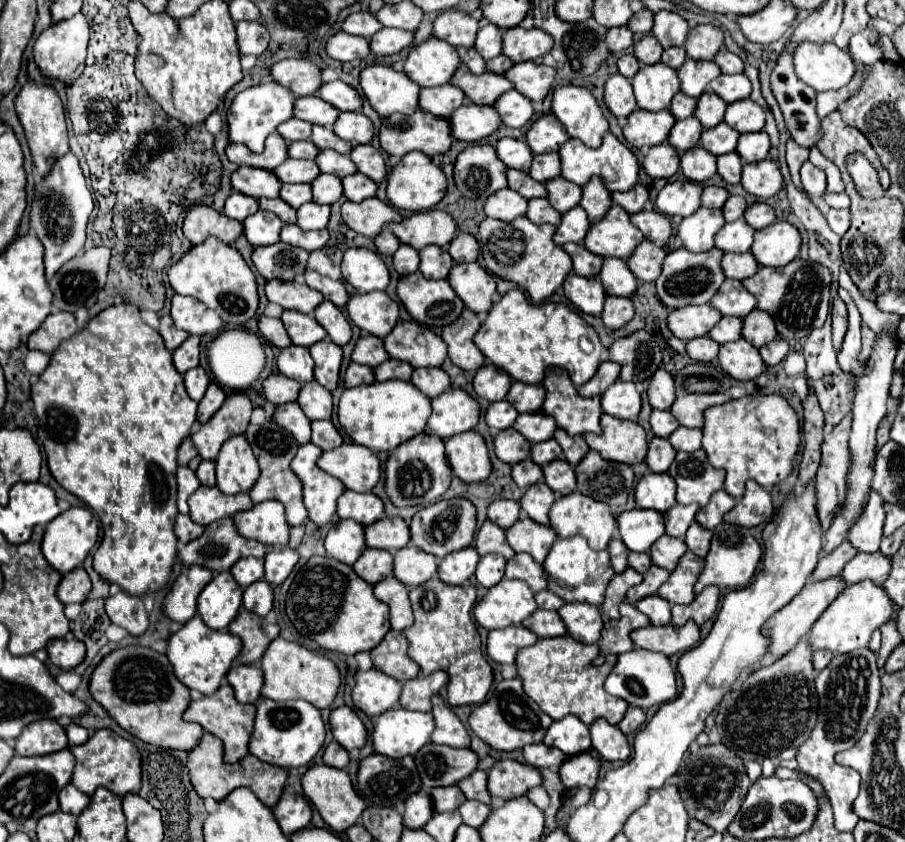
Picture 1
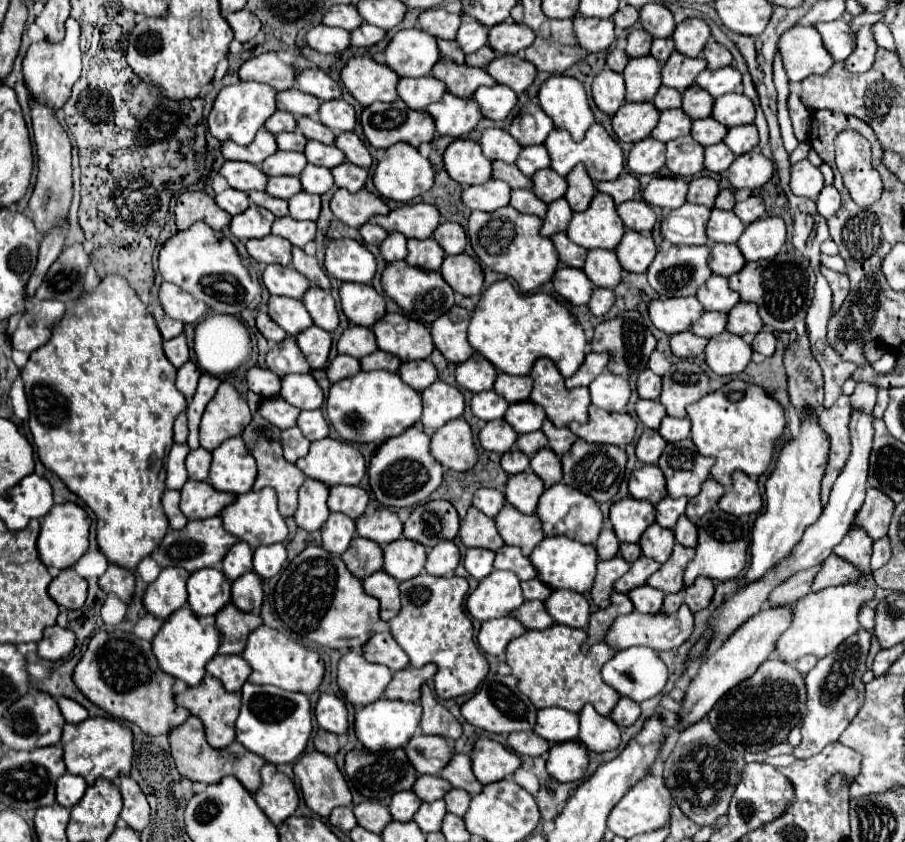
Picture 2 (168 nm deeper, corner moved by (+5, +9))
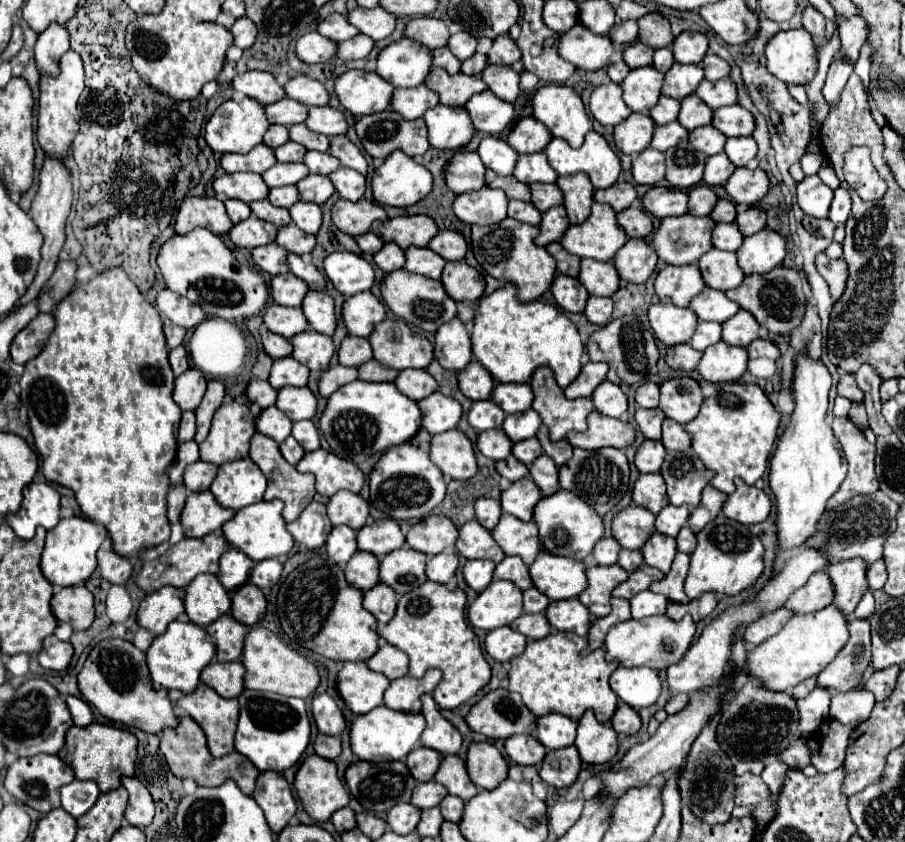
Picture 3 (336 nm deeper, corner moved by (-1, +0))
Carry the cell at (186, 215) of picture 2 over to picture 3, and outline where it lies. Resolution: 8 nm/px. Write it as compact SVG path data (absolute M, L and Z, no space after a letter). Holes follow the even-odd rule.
M186 197L178 209L176 233L186 235L196 227L206 227L214 235L228 233L234 225L226 215L224 203L210 197Z

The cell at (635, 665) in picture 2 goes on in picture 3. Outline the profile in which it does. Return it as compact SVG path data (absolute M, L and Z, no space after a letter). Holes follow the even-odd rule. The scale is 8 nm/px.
M618 667L610 677L612 691L630 707L642 709L656 703L662 693L662 681L650 667Z

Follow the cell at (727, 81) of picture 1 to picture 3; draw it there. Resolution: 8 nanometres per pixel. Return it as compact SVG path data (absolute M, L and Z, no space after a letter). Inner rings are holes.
M720 79L720 81L702 81L696 89L696 95L714 111L722 105L734 105L736 103L736 85L732 79Z

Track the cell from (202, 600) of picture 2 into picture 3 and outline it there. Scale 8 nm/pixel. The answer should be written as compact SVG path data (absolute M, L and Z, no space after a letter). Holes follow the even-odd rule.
M198 575L186 587L184 607L192 623L208 627L230 611L230 597L216 575Z

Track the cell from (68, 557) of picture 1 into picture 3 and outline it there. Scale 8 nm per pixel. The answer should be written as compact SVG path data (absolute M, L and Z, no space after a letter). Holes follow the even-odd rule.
M70 517L70 519L60 519L60 523L48 531L46 535L46 547L42 551L42 573L44 577L54 585L62 587L72 587L78 585L80 581L86 581L92 571L96 569L96 551L100 543L106 539L108 531L90 519L84 517Z

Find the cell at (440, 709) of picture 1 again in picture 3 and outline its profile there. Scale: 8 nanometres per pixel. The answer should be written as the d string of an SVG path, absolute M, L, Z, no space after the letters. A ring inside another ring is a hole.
M422 695L422 715L426 717L426 723L428 723L422 737L420 737L422 745L430 747L430 749L436 749L442 755L458 753L458 749L462 745L462 735L440 713L438 705L434 703L434 699L430 695Z

